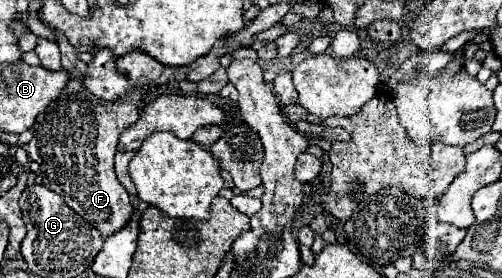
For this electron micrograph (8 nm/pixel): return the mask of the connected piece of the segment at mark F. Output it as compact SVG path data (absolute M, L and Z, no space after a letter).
M66 88L64 94L58 100L54 100L36 118L36 122L32 126L34 136L26 148L28 156L32 150L32 160L36 160L40 164L42 184L48 186L50 190L58 192L64 198L64 202L76 214L80 214L86 222L90 222L104 238L122 230L136 212L132 206L130 194L126 192L126 188L118 182L118 178L114 174L114 154L116 154L116 146L118 146L118 136L122 134L122 130L130 128L140 116L138 114L138 100L140 100L138 94L128 94L128 96L122 96L118 100L106 102L96 99L94 95L84 94L84 91L70 95L70 90Z

